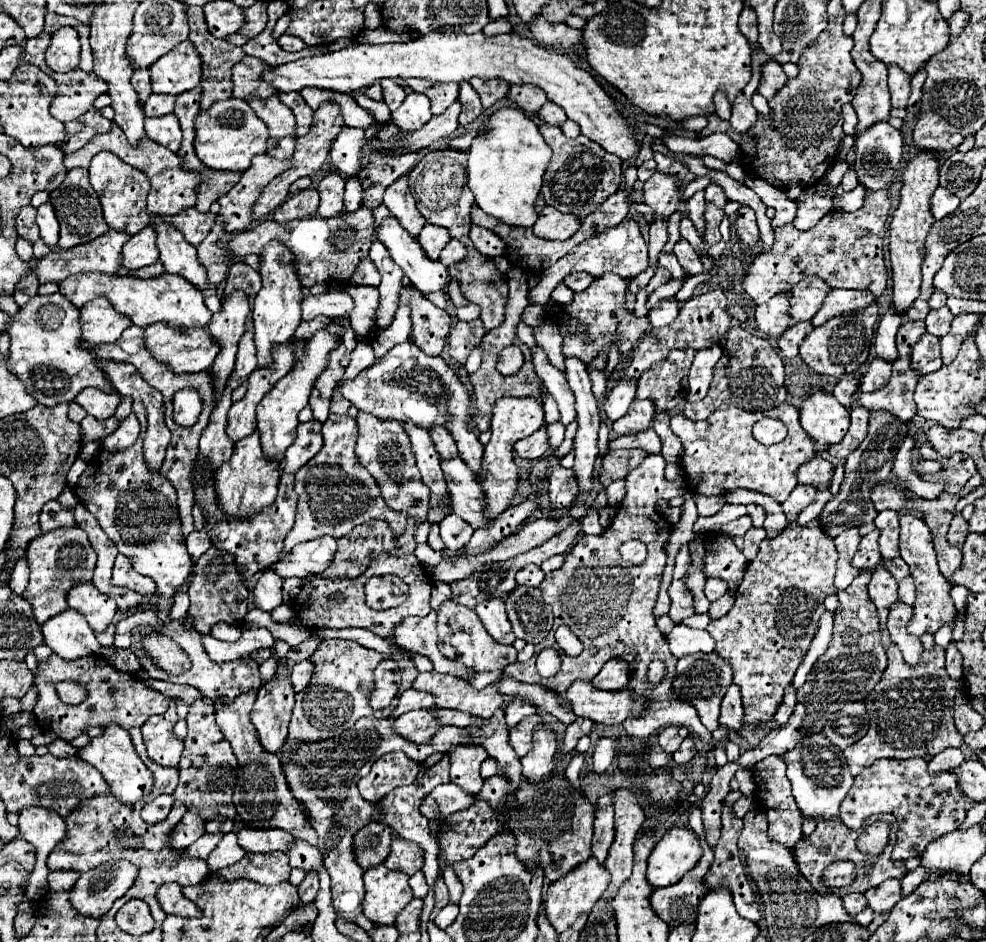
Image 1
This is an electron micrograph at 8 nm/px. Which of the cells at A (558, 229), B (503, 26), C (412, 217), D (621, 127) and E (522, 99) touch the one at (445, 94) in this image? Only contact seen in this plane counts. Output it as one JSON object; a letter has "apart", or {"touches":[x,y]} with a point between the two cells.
{"A":"apart","B":"apart","C":"apart","D":{"touches":[431,80]},"E":"apart"}

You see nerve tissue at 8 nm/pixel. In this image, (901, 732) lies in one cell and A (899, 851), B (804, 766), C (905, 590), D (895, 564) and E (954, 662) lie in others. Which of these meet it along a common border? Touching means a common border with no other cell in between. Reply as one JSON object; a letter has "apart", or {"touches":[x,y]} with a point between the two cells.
{"A":{"touches":[891,758]},"B":{"touches":[847,765]},"C":{"touches":[897,591]},"D":{"touches":[889,572]},"E":{"touches":[947,670]}}

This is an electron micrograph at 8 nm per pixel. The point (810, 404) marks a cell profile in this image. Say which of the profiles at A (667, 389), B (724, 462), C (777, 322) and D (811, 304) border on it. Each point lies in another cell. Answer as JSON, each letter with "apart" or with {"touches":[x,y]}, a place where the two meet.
{"A":"apart","B":{"touches":[805,430]},"C":"apart","D":"apart"}

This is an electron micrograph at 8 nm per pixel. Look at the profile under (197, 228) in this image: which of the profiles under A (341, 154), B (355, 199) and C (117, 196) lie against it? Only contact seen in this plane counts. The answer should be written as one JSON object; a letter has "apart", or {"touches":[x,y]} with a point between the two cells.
{"A":"apart","B":"apart","C":"apart"}

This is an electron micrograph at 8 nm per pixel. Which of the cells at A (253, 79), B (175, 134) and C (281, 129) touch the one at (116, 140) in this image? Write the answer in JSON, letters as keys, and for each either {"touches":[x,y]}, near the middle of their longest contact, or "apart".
{"A":"apart","B":{"touches":[161,144]},"C":"apart"}

